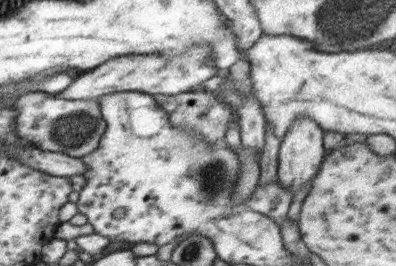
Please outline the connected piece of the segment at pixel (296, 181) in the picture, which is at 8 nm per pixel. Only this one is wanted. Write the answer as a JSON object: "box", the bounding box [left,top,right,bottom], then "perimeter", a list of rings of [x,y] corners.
{"box":[276,116,326,199],"perimeter":[[[303,116],[302,118],[297,118],[291,124],[286,136],[281,139],[276,181],[284,188],[290,190],[293,194],[293,199],[294,195],[317,174],[318,167],[321,166],[323,160],[326,158],[323,145],[325,133],[311,118]]]}

